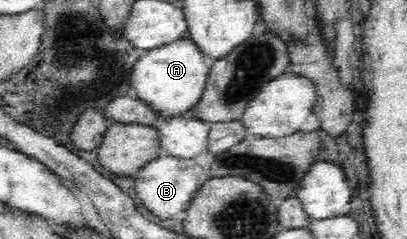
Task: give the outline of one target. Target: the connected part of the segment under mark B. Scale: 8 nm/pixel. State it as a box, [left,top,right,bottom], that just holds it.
[134,155,207,219]

